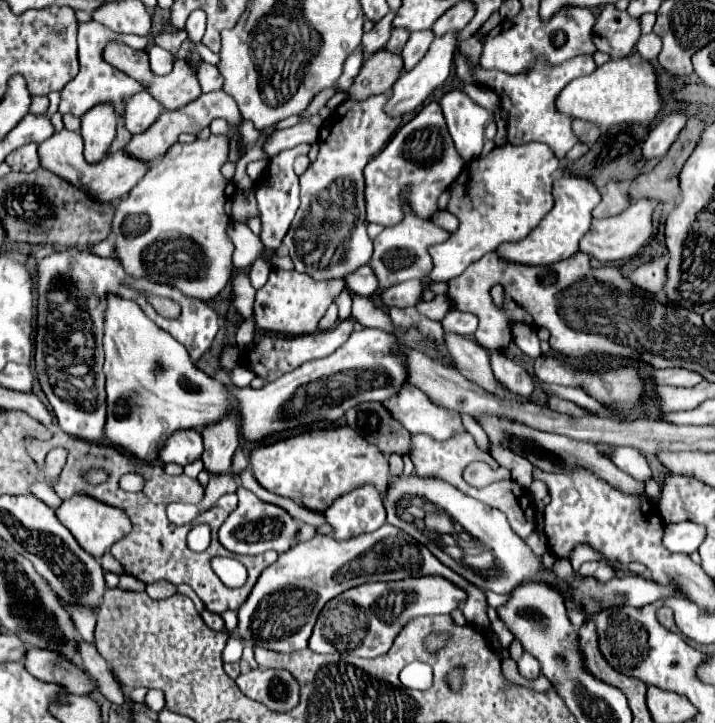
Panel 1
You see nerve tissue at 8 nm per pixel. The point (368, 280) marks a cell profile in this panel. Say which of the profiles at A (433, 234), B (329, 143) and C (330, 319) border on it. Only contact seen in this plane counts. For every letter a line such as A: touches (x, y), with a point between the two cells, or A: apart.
A: touches (376, 276)
B: touches (355, 270)
C: apart

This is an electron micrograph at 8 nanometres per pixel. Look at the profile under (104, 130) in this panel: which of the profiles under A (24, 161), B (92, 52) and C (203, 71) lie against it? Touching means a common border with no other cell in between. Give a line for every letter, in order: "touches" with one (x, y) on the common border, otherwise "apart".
A: apart
B: touches (97, 104)
C: apart

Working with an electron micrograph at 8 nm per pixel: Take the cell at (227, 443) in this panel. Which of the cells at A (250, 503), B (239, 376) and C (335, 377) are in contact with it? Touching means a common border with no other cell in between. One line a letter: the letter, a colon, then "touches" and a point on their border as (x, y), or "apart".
A: apart
B: apart
C: touches (222, 417)

